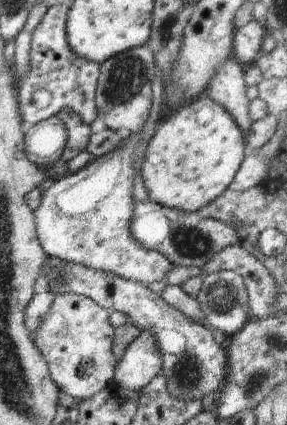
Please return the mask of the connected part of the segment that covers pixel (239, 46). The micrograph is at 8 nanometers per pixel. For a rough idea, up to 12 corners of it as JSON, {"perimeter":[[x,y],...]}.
{"perimeter":[[256,19],[233,34],[235,58],[254,64],[267,32]]}

